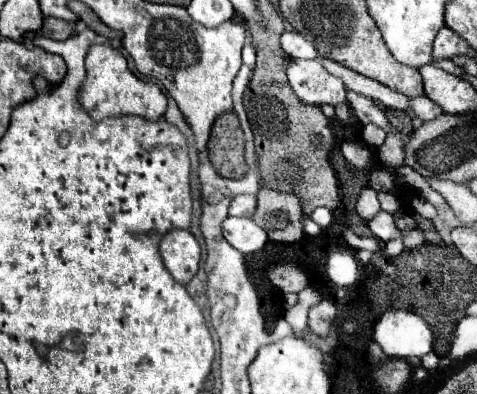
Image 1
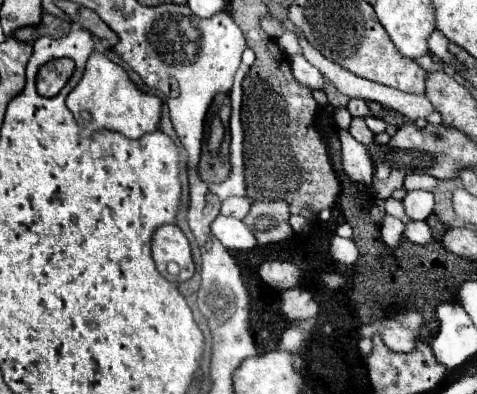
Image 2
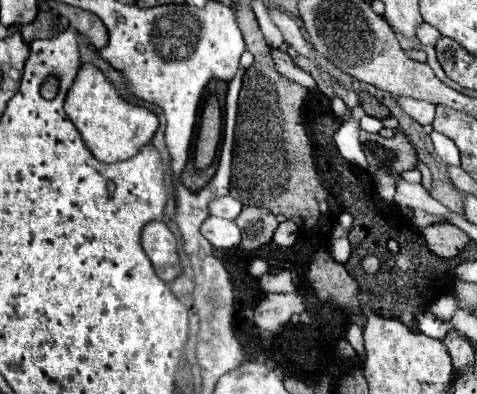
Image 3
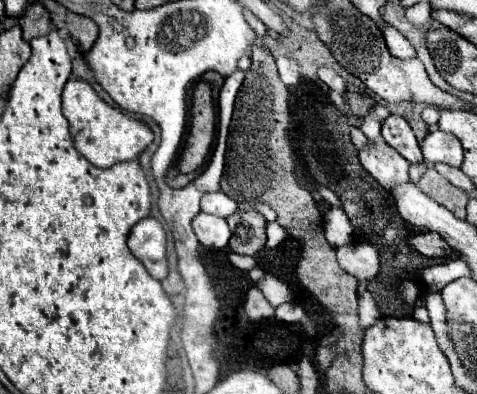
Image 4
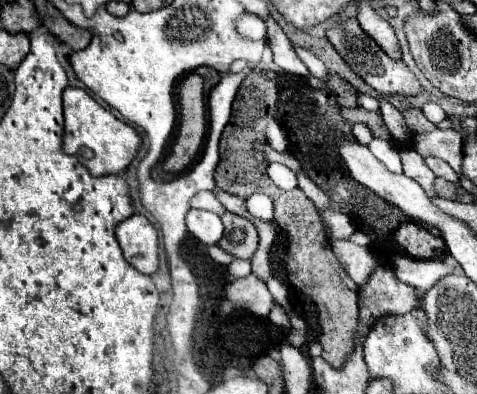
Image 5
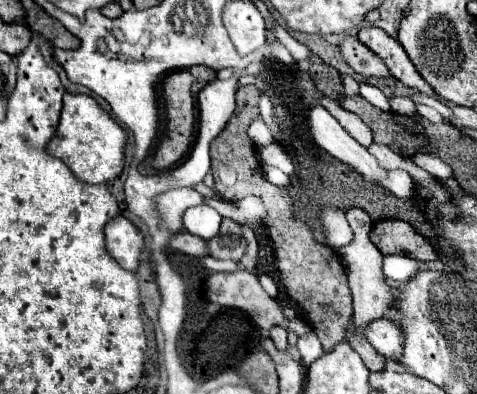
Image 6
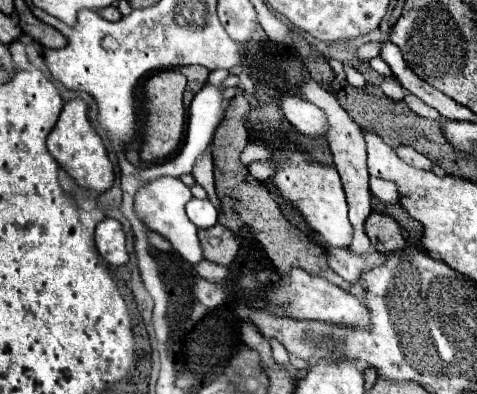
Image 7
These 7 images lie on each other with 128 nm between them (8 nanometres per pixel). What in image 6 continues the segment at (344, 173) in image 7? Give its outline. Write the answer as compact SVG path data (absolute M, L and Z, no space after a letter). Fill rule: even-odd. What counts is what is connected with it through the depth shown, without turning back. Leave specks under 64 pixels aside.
M322 98L322 106L324 106L332 116L336 116L336 120L342 124L342 128L344 128L352 138L356 138L362 146L370 146L370 144L374 142L372 130L370 130L370 128L364 124L364 120L360 120L356 114L342 110L336 102L332 102L332 100L328 100L328 98ZM350 208L350 210L346 212L346 220L348 220L350 228L356 232L354 240L352 240L348 246L344 246L344 248L338 250L340 260L342 260L342 264L346 266L348 282L350 282L352 296L354 296L354 318L352 318L352 322L354 322L354 332L352 332L348 344L362 356L362 360L364 360L364 364L368 366L370 372L380 372L380 370L384 370L384 358L378 356L376 350L368 344L368 340L366 340L366 336L364 336L364 328L366 328L372 320L384 318L386 312L396 304L396 296L394 296L392 284L386 282L386 276L384 276L384 272L382 272L382 260L384 260L384 256L380 254L380 250L378 250L378 248L370 242L370 238L368 238L368 234L370 234L370 230L372 230L372 220L370 220L370 216L368 216L364 210L360 210L360 208Z

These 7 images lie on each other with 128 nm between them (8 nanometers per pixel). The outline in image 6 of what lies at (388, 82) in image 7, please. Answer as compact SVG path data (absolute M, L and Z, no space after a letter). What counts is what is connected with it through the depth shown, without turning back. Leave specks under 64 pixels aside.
M390 98L390 106L392 106L392 110L394 112L398 112L398 114L404 114L404 116L418 116L420 118L420 114L418 114L418 110L416 110L416 104L410 100L410 98Z

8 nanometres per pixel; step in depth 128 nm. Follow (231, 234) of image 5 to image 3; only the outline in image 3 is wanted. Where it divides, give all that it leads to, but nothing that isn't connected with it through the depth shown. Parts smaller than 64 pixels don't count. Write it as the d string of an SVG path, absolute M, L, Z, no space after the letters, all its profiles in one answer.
M246 206L236 218L238 228L242 230L242 250L256 250L268 244L280 224L278 216L268 212L266 208Z

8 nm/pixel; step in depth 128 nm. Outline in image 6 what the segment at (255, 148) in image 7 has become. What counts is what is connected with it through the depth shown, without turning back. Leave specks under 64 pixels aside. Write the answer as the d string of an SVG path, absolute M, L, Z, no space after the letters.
M270 144L266 148L258 148L256 158L260 160L260 164L270 164L276 166L284 173L291 175L294 172L294 165L280 144Z

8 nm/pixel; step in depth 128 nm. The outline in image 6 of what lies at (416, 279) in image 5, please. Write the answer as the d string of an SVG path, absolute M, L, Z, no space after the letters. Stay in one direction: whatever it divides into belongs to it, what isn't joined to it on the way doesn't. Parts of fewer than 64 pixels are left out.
M386 256L384 258L384 274L388 276L390 282L408 282L412 276L416 276L416 272L422 270L422 262L414 260L414 258L406 258L406 256Z

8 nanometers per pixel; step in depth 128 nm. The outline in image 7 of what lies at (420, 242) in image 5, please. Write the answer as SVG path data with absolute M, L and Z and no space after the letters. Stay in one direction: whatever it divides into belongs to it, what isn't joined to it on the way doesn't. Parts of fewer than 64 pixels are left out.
M372 212L366 220L366 234L374 248L382 254L394 254L406 248L406 238L402 232L404 228L394 218L380 212Z

